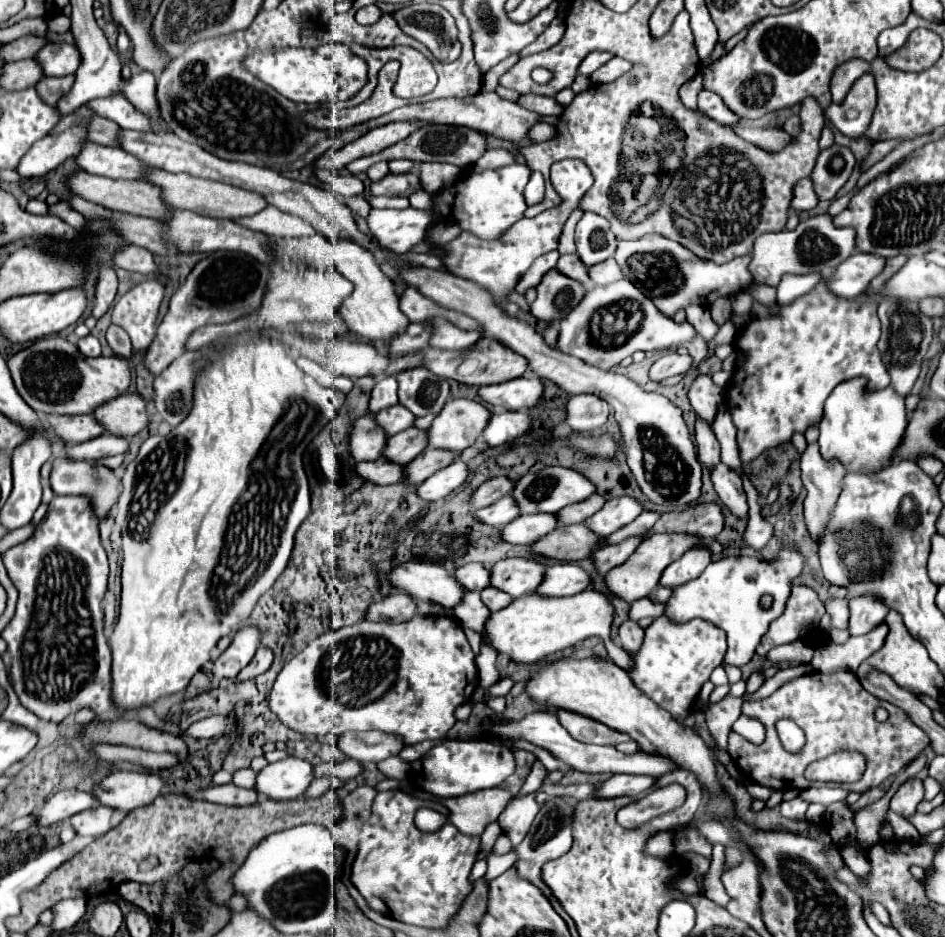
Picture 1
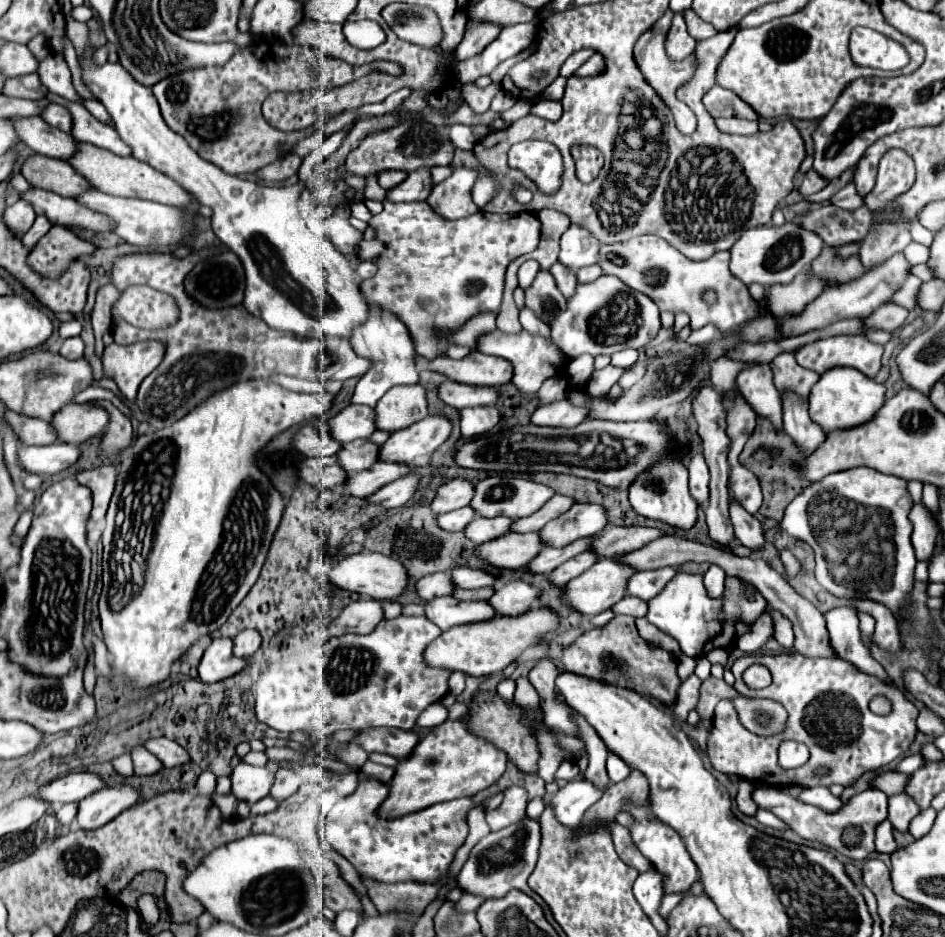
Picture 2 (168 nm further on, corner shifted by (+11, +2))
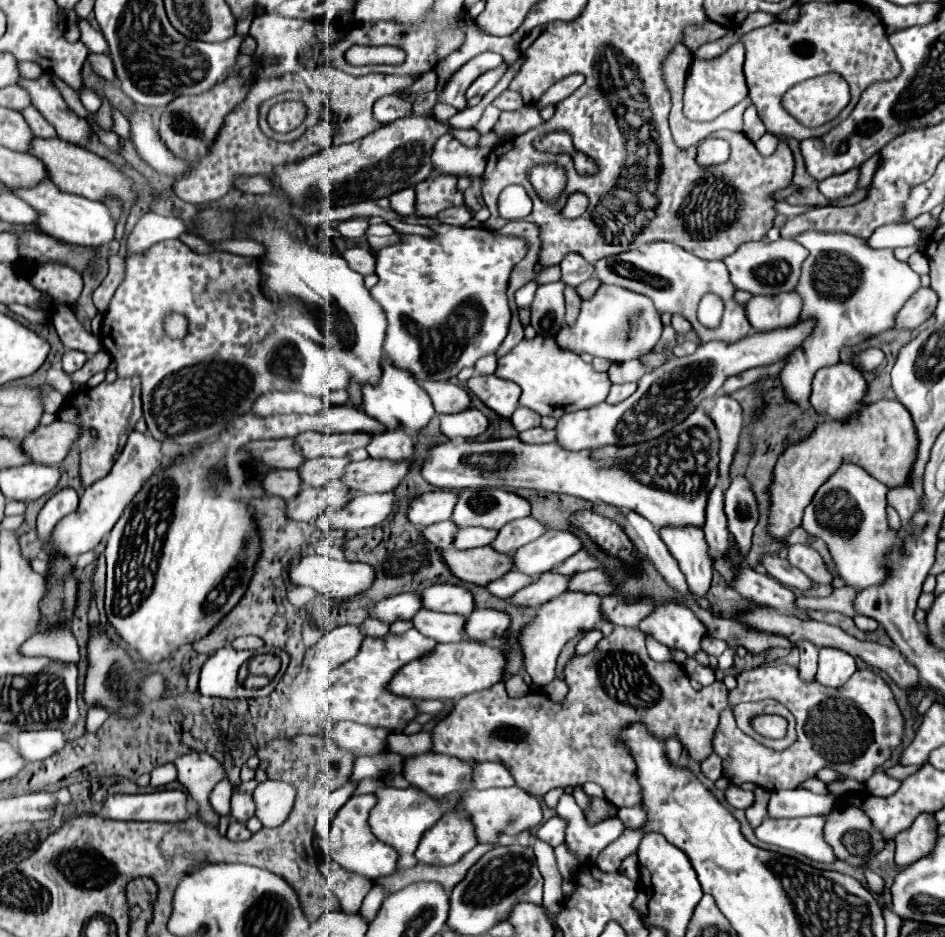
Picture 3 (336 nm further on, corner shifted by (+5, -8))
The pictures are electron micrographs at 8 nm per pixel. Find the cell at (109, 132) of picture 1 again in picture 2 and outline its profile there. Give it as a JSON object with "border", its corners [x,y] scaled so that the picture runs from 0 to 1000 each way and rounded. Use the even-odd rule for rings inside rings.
{"border":[[[61,110],[53,112],[53,116],[49,116],[49,121],[44,121],[44,127],[51,129],[51,133],[55,133],[68,142],[76,142],[76,133],[78,133],[76,123],[70,114],[66,114]]]}

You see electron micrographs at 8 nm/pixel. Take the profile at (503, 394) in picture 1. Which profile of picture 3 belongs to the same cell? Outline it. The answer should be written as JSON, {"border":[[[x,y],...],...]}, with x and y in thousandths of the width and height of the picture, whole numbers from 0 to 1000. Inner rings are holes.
{"border":[[[449,407],[444,409],[449,417],[453,417],[457,432],[461,436],[463,443],[470,441],[483,441],[483,439],[491,439],[491,434],[495,434],[497,424],[495,417],[487,411],[480,411],[476,407]]]}

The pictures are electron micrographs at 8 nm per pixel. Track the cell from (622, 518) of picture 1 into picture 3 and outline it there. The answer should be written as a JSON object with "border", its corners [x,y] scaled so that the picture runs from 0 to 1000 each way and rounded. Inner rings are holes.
{"border":[[[578,567],[567,577],[542,590],[542,607],[567,616],[614,588],[614,584],[614,575],[601,567]]]}

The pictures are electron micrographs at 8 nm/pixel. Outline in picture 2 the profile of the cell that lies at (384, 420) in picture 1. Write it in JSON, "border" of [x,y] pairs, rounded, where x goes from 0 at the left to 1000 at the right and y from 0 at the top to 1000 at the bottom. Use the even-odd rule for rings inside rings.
{"border":[[[368,432],[353,447],[345,449],[351,466],[362,473],[375,469],[389,469],[398,460],[398,439],[387,432]]]}

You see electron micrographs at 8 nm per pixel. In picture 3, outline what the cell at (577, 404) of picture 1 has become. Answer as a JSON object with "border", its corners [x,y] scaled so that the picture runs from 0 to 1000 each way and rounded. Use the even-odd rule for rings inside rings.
{"border":[[[565,456],[565,458],[548,462],[548,469],[552,473],[582,473],[582,471],[586,471],[586,466],[588,466],[586,460],[578,460],[574,456]]]}

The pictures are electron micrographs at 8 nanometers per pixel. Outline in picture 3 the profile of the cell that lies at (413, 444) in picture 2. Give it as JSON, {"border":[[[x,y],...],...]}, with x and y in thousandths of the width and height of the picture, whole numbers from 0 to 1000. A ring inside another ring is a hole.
{"border":[[[387,490],[379,494],[368,494],[362,507],[362,515],[372,526],[408,526],[415,524],[434,501],[434,490],[430,494],[417,496],[408,490]]]}

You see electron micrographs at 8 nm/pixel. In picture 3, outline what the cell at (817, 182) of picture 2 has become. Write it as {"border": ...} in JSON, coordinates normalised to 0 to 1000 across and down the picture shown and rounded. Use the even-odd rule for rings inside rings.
{"border":[[[906,178],[906,180],[899,180],[895,185],[880,187],[872,193],[868,193],[868,204],[876,212],[889,212],[889,210],[904,206],[908,202],[908,193],[910,193],[910,180]]]}

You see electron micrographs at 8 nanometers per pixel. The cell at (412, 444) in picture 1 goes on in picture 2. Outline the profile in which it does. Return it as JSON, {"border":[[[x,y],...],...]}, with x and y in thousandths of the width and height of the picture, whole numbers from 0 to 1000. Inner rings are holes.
{"border":[[[377,469],[362,477],[362,483],[358,483],[358,492],[368,505],[379,505],[392,501],[400,492],[400,486],[402,486],[400,473],[394,473],[389,469]]]}

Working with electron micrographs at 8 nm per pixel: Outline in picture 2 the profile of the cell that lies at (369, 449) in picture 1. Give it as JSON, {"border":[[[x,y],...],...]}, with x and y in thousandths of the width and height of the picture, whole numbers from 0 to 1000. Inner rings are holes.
{"border":[[[322,454],[311,466],[311,477],[324,488],[347,488],[356,486],[362,479],[362,473],[349,464],[347,454]]]}

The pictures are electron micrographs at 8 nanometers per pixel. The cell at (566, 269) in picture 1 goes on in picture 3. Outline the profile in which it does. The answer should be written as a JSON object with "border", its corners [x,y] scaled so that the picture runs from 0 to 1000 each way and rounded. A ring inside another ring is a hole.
{"border":[[[599,306],[599,336],[597,336],[597,345],[605,347],[610,343],[610,336],[614,334],[614,323],[616,319],[610,315],[610,308]]]}

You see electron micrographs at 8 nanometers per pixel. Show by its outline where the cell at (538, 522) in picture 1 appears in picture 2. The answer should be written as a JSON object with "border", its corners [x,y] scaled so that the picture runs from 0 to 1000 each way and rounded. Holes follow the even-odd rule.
{"border":[[[504,552],[493,562],[493,573],[497,577],[502,577],[504,582],[510,582],[510,580],[516,580],[516,577],[521,577],[525,573],[531,573],[531,571],[540,569],[542,558],[544,558],[544,554],[540,554],[540,552],[523,552],[523,554]]]}

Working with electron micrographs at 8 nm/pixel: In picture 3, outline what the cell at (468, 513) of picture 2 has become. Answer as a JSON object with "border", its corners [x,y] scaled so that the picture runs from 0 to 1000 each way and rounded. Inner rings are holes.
{"border":[[[466,556],[449,562],[444,569],[453,580],[457,580],[463,586],[470,586],[470,584],[478,584],[478,571],[483,571],[483,567],[485,562],[478,556]]]}

